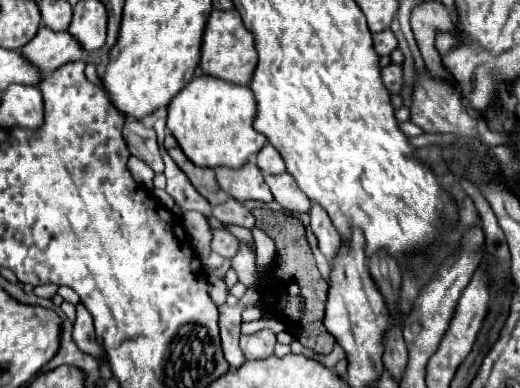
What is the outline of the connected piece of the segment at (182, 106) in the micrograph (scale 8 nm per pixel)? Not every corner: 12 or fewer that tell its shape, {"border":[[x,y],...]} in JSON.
{"border":[[201,75],[167,129],[197,167],[237,169],[267,143],[247,85]]}

